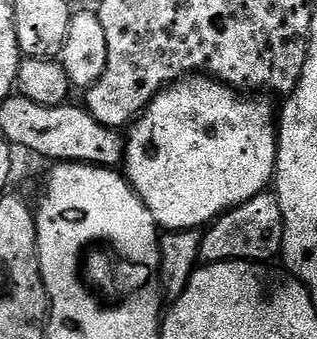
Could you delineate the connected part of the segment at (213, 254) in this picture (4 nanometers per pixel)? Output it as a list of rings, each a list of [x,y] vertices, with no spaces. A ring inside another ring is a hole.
[[[267,190],[248,202],[223,212],[217,220],[213,221],[201,233],[198,259],[203,265],[219,264],[221,260],[269,261],[269,256],[277,257],[281,253],[283,230],[282,207],[277,195]]]

